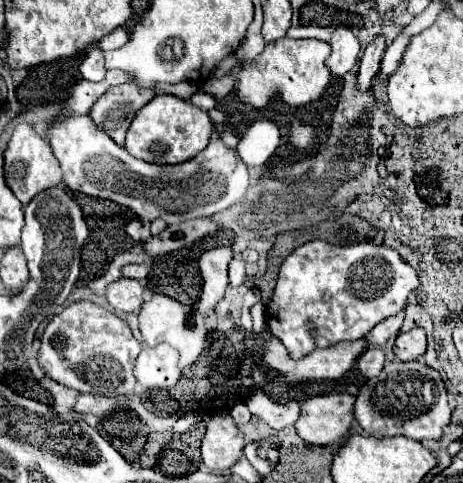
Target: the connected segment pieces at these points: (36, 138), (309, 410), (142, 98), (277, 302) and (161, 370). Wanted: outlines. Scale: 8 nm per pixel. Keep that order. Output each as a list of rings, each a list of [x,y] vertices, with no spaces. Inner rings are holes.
[[[22,122],[13,131],[12,140],[4,152],[4,172],[6,172],[6,182],[10,190],[16,194],[16,198],[26,206],[38,192],[48,190],[62,180],[62,170],[52,154],[52,148],[44,136],[40,136],[30,124]]]
[[[332,392],[312,396],[300,404],[296,434],[314,446],[328,446],[344,438],[354,420],[354,396],[348,392]]]
[[[136,84],[114,86],[96,100],[90,116],[118,146],[124,146],[124,136],[132,118],[152,100],[152,94],[152,90]]]
[[[310,240],[298,246],[280,266],[278,284],[266,302],[266,324],[292,360],[308,356],[316,346],[330,348],[338,342],[364,338],[378,322],[398,314],[406,298],[420,284],[416,270],[396,250],[372,242],[336,246]],[[308,324],[316,324],[320,342],[310,336]]]
[[[146,346],[136,358],[136,368],[134,376],[140,386],[144,388],[170,388],[174,386],[180,376],[176,378],[178,362],[172,358],[170,350],[164,350],[162,346]]]

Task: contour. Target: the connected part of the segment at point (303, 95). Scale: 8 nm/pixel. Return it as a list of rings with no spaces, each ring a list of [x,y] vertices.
[[[280,38],[276,42],[266,44],[264,52],[252,60],[250,66],[240,70],[237,94],[242,102],[246,102],[254,108],[264,108],[268,100],[274,96],[284,98],[290,106],[304,106],[312,100],[318,100],[322,92],[330,84],[330,70],[324,64],[330,56],[330,46],[322,40],[292,40],[292,38]]]

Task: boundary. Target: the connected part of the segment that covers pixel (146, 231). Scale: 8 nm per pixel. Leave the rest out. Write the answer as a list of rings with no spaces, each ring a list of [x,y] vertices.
[[[134,220],[126,226],[126,234],[134,240],[134,242],[144,242],[150,238],[150,224],[142,222],[142,220]]]

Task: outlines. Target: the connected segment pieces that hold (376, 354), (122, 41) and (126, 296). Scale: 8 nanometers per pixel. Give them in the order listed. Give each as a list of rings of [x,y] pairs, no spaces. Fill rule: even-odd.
[[[368,348],[360,358],[358,358],[358,370],[366,376],[366,378],[372,378],[376,376],[382,368],[384,368],[384,362],[386,362],[386,356],[382,350],[378,348]]]
[[[116,28],[114,32],[110,32],[108,36],[104,36],[100,40],[100,48],[102,50],[116,50],[128,44],[128,32],[124,28]]]
[[[120,278],[106,288],[106,300],[112,308],[122,312],[138,312],[142,308],[144,288],[138,280]]]

